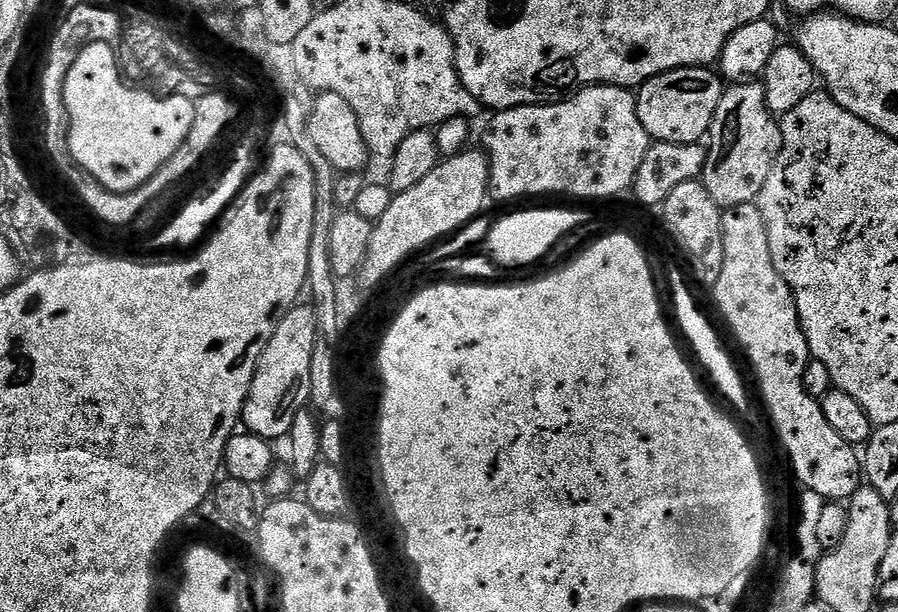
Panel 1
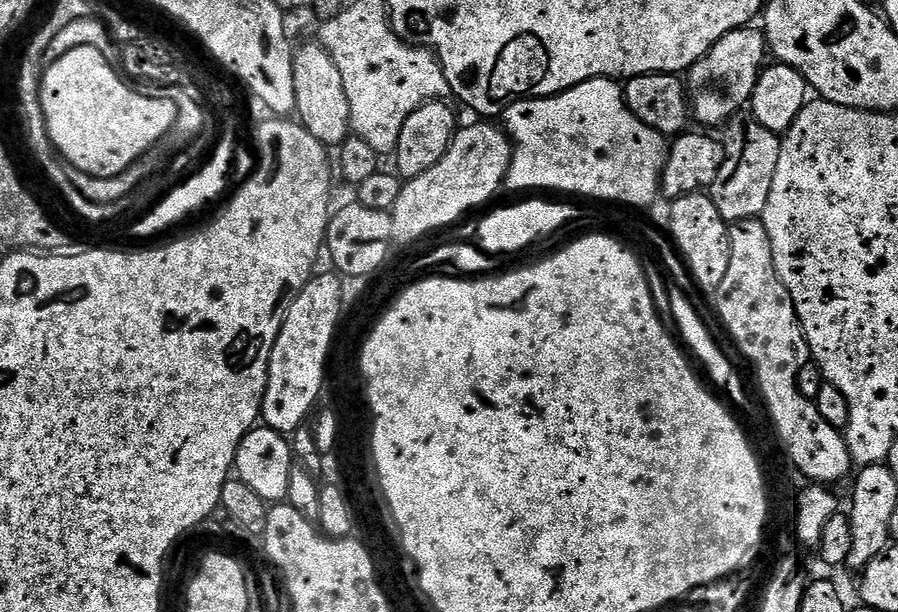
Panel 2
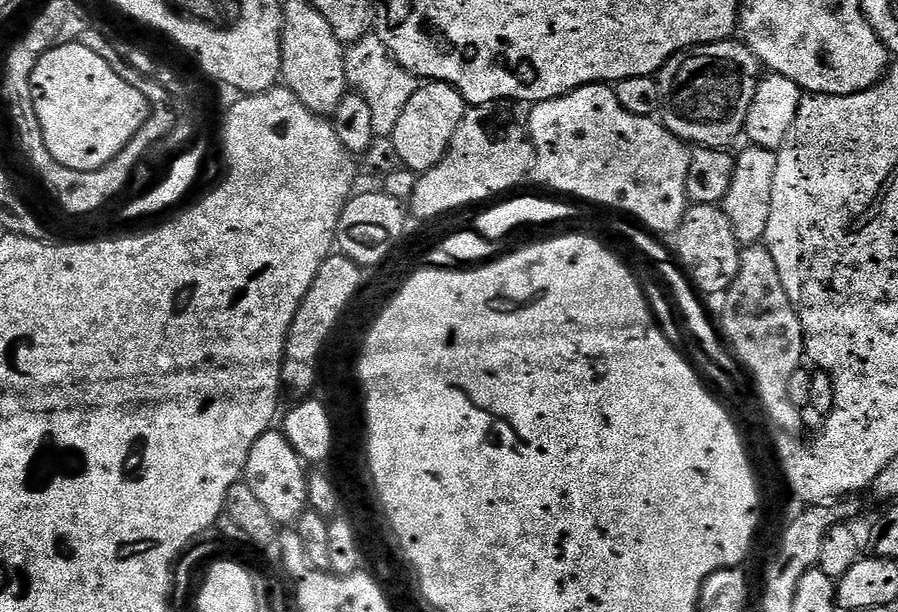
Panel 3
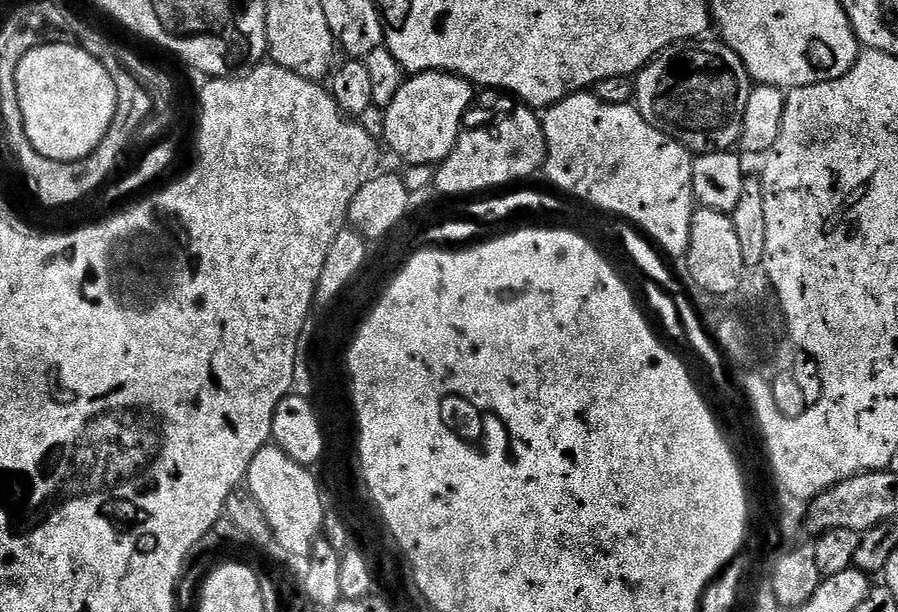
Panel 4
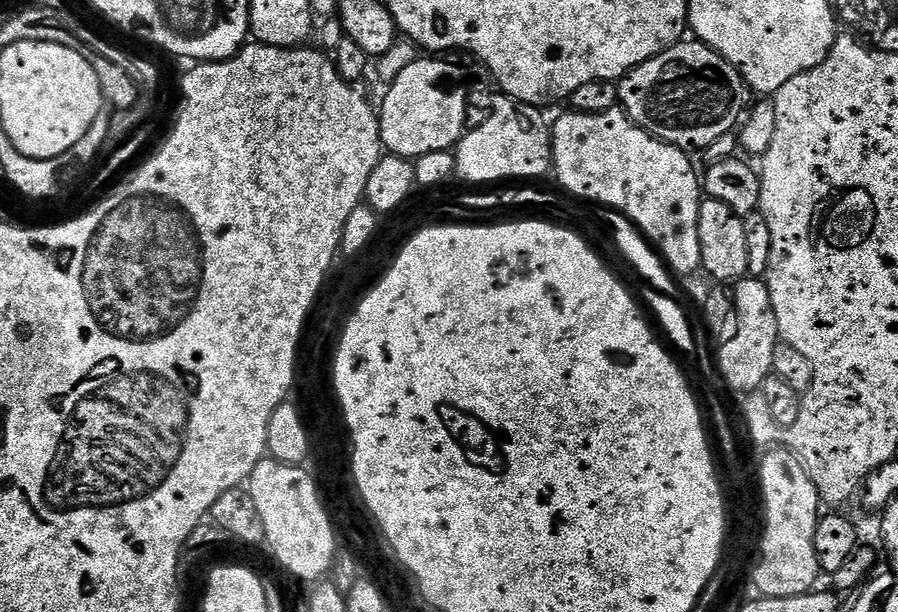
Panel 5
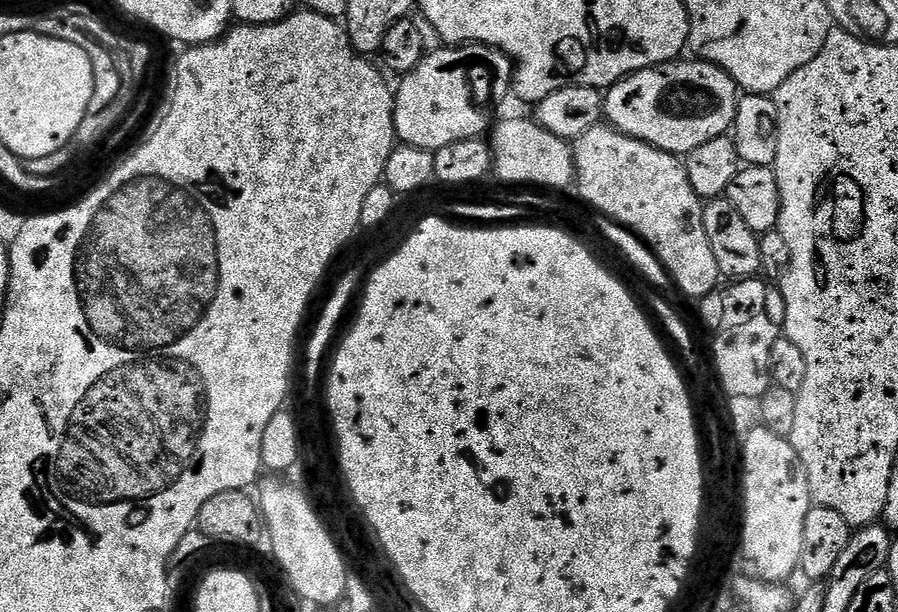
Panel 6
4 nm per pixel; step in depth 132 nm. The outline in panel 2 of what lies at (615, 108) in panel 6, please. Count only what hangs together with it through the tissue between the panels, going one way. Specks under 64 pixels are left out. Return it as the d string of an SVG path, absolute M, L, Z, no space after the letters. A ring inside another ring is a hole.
M749 26L739 28L730 34L726 34L719 40L716 45L709 50L704 57L695 64L686 76L686 91L690 97L690 112L694 117L695 123L700 126L708 126L704 124L717 124L723 126L727 124L728 119L737 115L741 111L740 108L749 103L752 98L752 91L756 85L756 80L759 78L762 69L765 67L766 59L766 41L764 33L759 27Z

